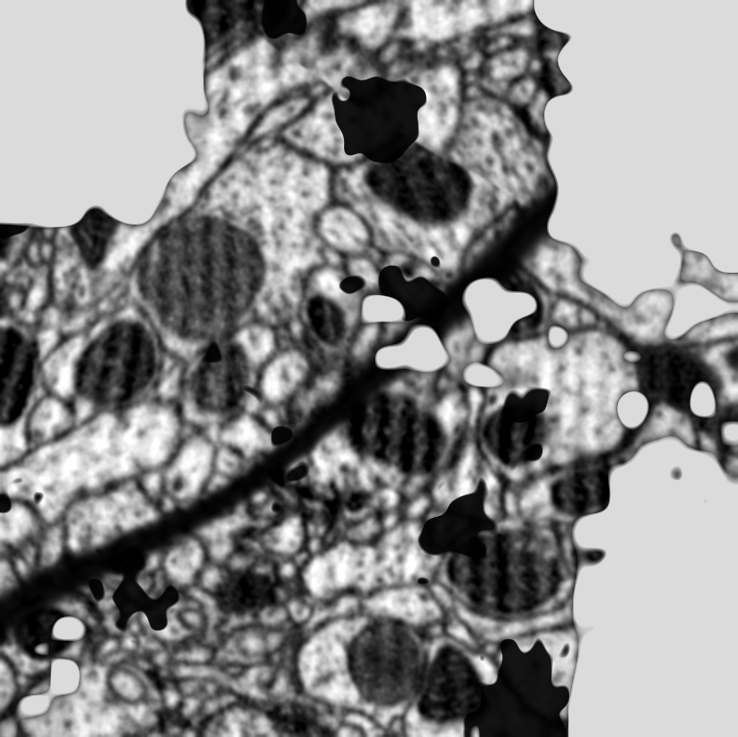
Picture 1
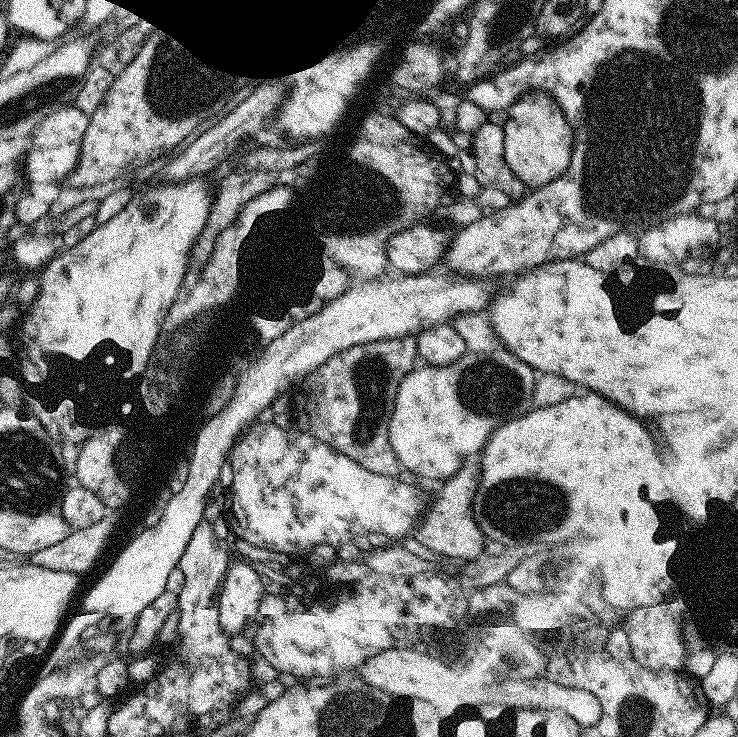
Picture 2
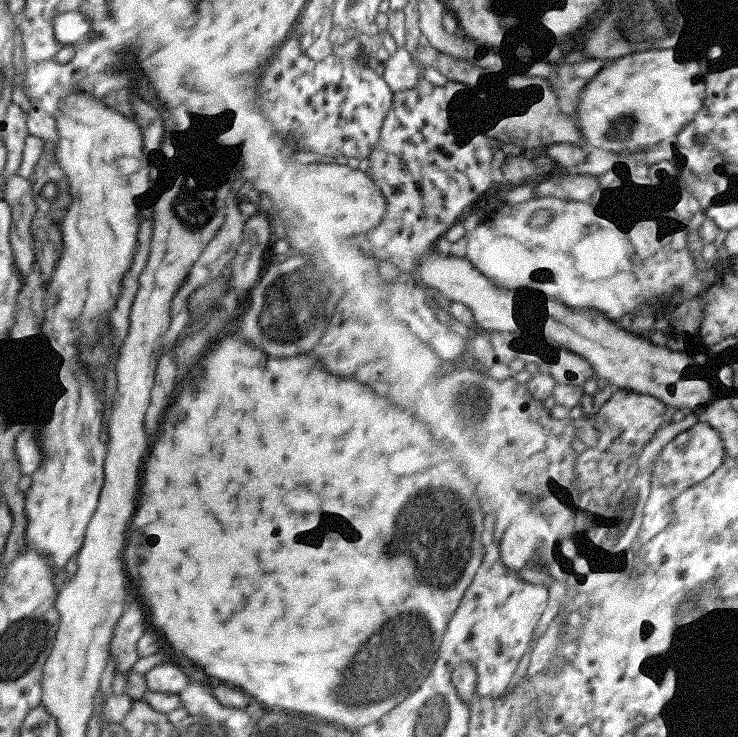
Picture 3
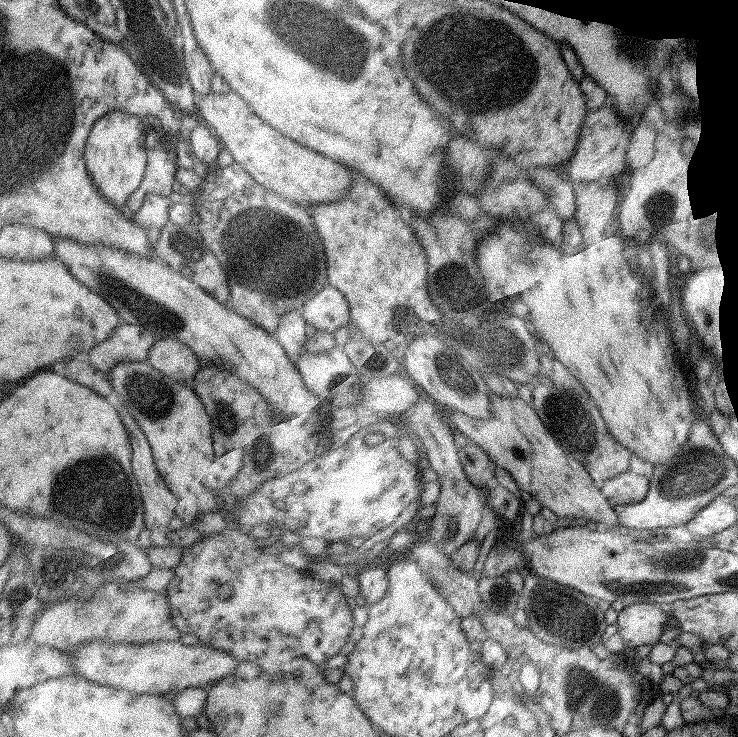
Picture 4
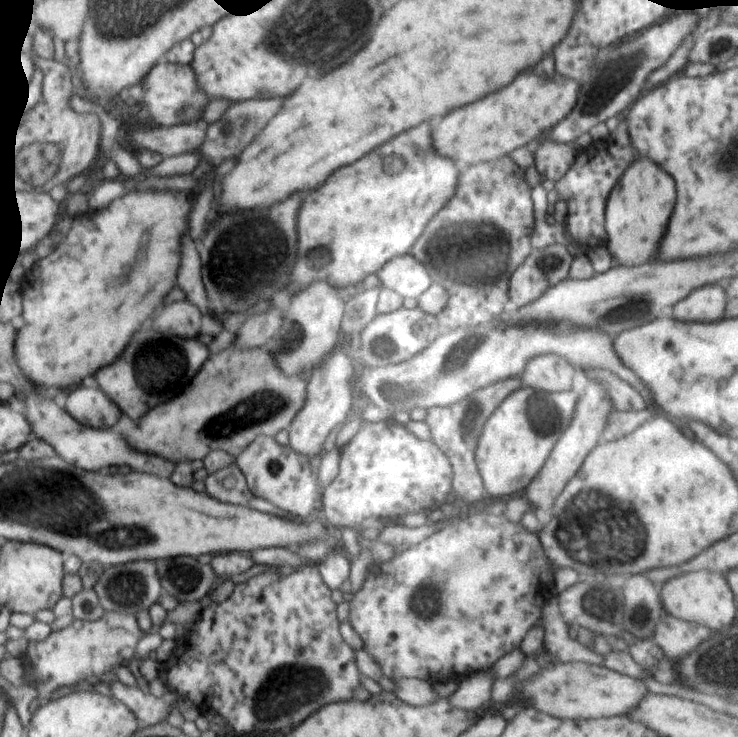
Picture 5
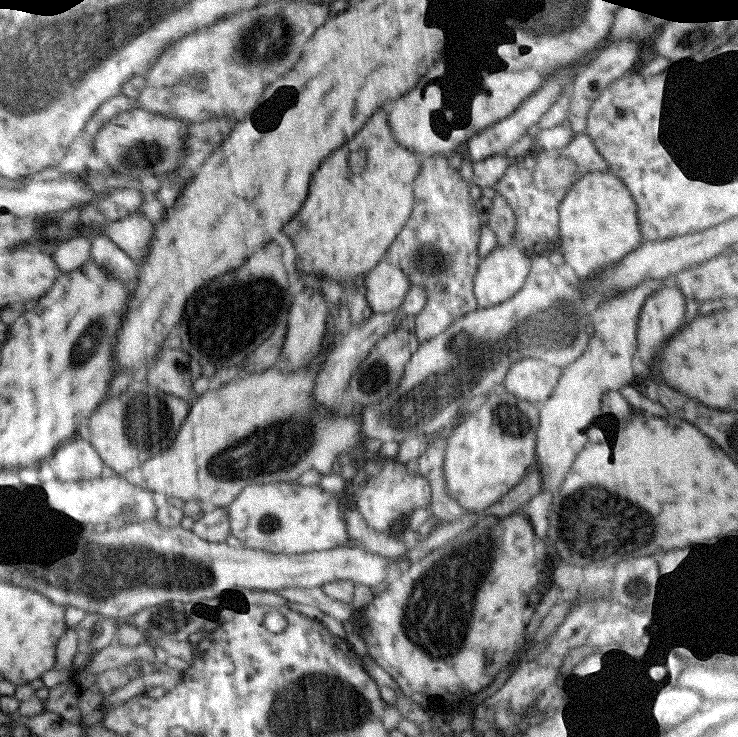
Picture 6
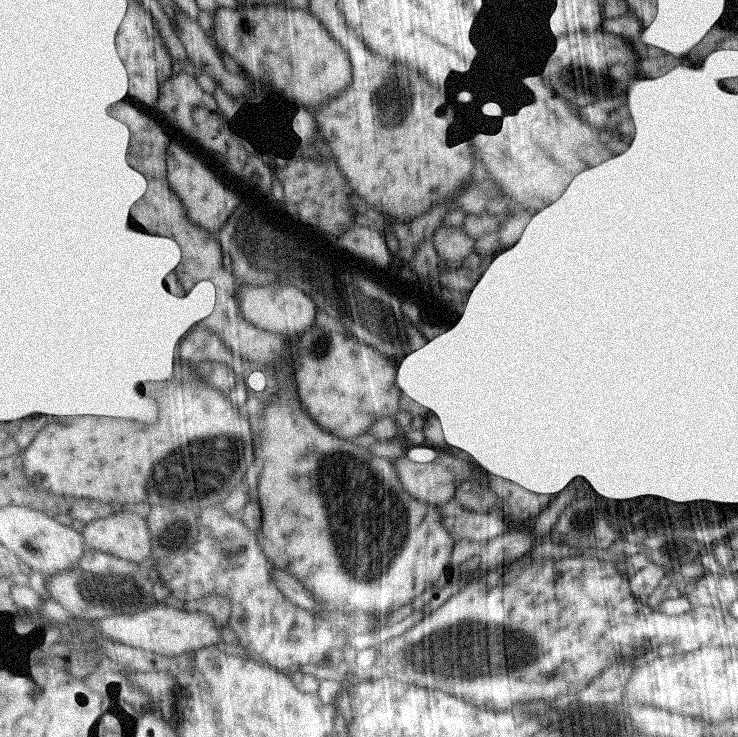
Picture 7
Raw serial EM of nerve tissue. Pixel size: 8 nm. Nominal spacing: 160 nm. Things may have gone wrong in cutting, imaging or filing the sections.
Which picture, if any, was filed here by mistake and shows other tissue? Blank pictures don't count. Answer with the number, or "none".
3

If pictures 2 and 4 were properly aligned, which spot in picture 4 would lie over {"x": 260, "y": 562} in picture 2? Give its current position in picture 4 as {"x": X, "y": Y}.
{"x": 381, "y": 552}

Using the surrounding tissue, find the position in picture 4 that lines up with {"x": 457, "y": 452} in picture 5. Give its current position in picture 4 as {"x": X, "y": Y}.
{"x": 264, "y": 465}

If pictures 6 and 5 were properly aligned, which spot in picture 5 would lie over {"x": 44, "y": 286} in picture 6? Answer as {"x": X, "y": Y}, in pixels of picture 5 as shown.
{"x": 63, "y": 229}

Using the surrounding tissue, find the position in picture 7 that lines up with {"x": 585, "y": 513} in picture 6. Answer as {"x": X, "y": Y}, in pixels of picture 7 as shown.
{"x": 220, "y": 456}

